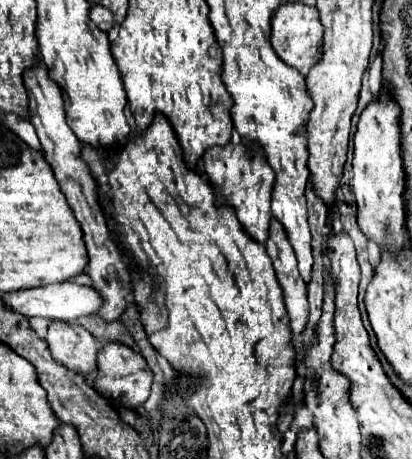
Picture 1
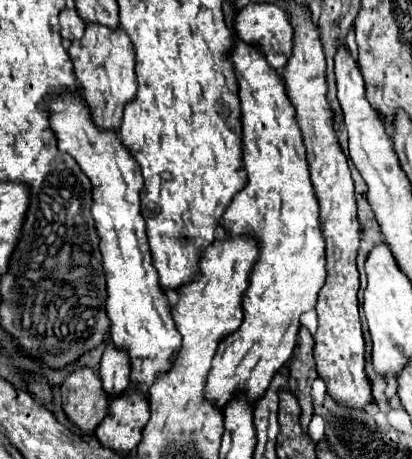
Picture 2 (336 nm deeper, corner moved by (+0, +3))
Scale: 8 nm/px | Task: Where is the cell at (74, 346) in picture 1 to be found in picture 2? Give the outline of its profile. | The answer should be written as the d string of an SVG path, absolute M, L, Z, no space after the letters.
M88 367L68 375L60 387L60 399L62 411L82 435L92 435L100 421L108 415L108 395L100 387L94 371Z

